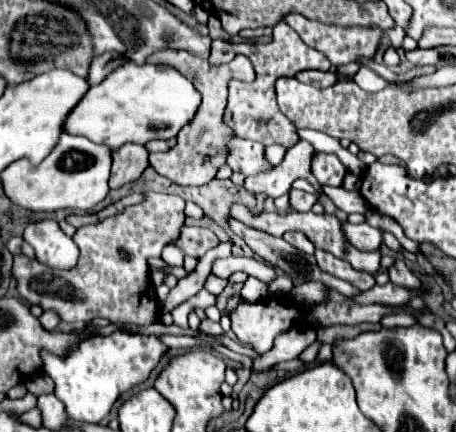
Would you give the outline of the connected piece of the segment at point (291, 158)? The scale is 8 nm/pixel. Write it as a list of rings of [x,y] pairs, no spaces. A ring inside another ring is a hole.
[[[298,141],[296,145],[292,145],[292,149],[286,151],[282,163],[276,165],[270,173],[248,177],[244,183],[246,191],[254,195],[264,193],[266,197],[276,199],[288,193],[296,179],[306,179],[321,195],[324,195],[321,185],[310,173],[312,153],[316,153],[316,149],[308,141]]]

